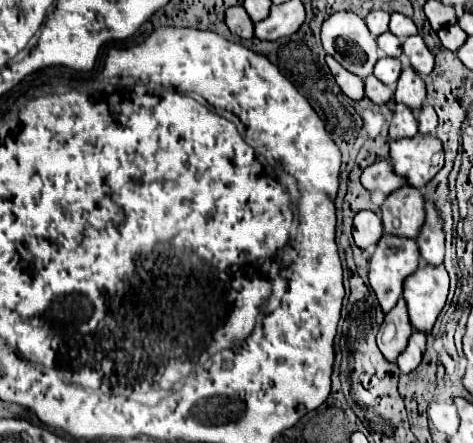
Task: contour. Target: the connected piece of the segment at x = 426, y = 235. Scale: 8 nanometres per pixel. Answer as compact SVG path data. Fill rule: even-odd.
M440 221L432 227L428 227L428 223L422 227L418 239L418 249L422 255L422 261L426 265L442 265L444 263L444 233L442 233L442 225Z

